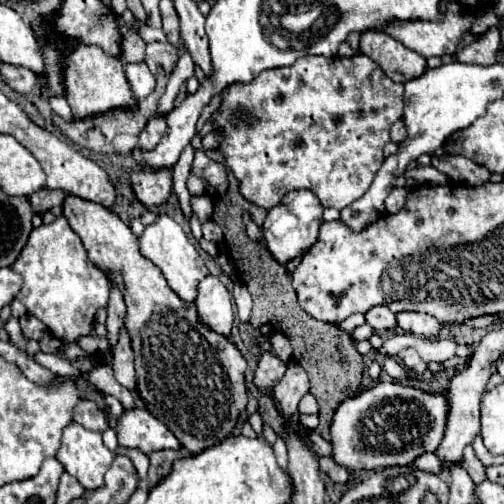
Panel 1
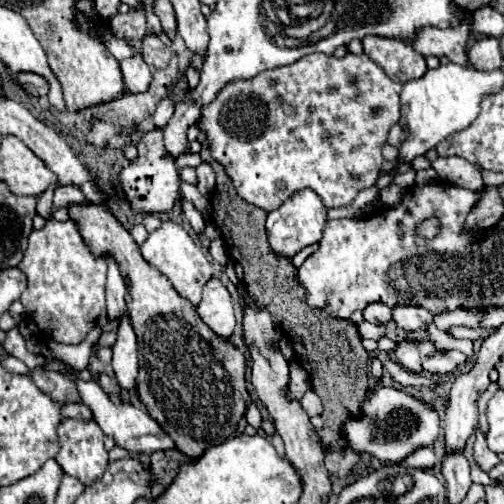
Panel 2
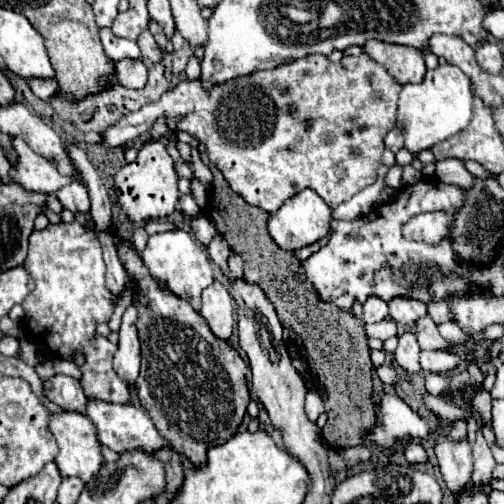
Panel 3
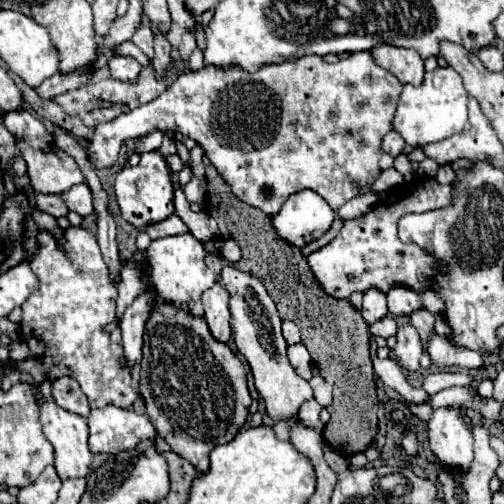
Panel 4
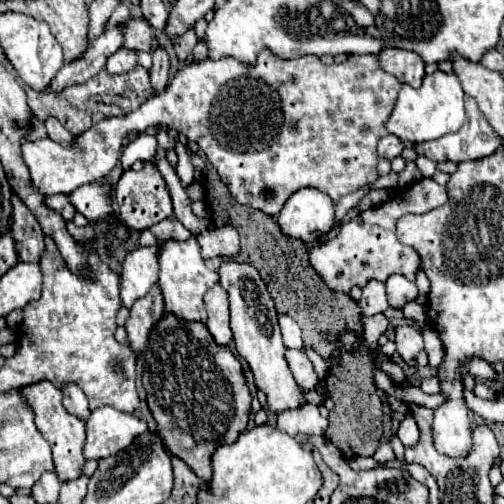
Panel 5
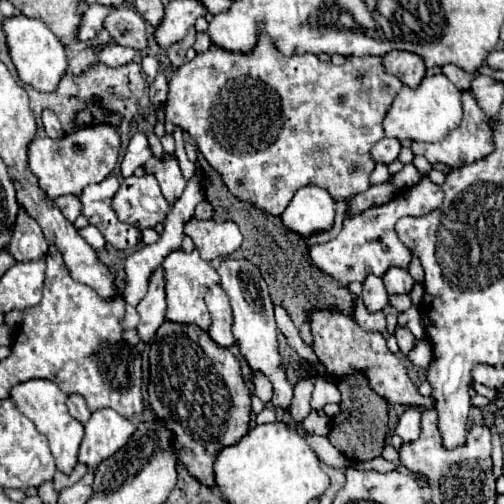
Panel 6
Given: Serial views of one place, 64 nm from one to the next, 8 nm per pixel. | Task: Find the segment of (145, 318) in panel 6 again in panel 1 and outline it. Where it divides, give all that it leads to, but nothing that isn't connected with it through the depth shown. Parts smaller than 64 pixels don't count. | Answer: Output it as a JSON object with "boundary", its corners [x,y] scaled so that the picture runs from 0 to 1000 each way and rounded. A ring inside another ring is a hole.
{"boundary":[[[250,651],[238,659],[238,675],[222,694],[222,734],[230,754],[250,766],[254,774],[270,770],[270,738],[266,738],[266,698],[258,690],[258,667]]]}

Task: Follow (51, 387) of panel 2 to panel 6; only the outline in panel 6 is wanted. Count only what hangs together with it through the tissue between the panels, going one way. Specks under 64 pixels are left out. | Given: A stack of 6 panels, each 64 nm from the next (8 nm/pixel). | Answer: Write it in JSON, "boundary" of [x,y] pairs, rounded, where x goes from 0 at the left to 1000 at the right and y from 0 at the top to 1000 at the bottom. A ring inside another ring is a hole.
{"boundary":[[[143,782],[143,786],[135,786],[131,806],[135,806],[139,821],[143,821],[155,837],[163,837],[163,841],[175,837],[175,829],[179,829],[179,813],[175,813],[175,806],[171,806],[171,794],[167,794],[159,782]]]}

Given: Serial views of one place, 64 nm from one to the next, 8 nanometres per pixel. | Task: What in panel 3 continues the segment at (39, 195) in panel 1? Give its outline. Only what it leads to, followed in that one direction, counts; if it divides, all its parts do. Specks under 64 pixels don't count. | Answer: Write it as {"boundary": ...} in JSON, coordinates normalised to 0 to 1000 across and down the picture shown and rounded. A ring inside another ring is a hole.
{"boundary":[[[147,357],[143,365],[131,365],[127,373],[119,373],[119,381],[111,381],[111,393],[119,397],[119,405],[127,413],[135,413],[147,425],[179,417],[175,377],[167,373],[167,365],[159,357]]]}

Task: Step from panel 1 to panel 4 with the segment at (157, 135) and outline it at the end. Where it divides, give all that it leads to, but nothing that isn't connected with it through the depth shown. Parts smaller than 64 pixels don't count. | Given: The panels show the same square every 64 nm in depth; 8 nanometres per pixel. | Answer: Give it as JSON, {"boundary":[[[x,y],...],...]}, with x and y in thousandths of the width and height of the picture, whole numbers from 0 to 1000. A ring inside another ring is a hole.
{"boundary":[[[313,298],[278,306],[274,329],[246,329],[230,349],[230,393],[242,429],[266,444],[270,452],[329,437],[345,425],[345,369],[341,369],[341,341],[333,333],[329,310]]]}

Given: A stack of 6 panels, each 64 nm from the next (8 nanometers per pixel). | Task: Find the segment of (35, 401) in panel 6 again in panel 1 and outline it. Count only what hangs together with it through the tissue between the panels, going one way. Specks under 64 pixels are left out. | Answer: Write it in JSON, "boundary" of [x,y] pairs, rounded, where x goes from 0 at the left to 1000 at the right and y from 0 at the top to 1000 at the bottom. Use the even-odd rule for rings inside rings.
{"boundary":[[[143,837],[123,857],[123,885],[111,909],[167,972],[190,972],[206,964],[206,940],[218,929],[226,901],[202,881],[198,857],[171,853]]]}

